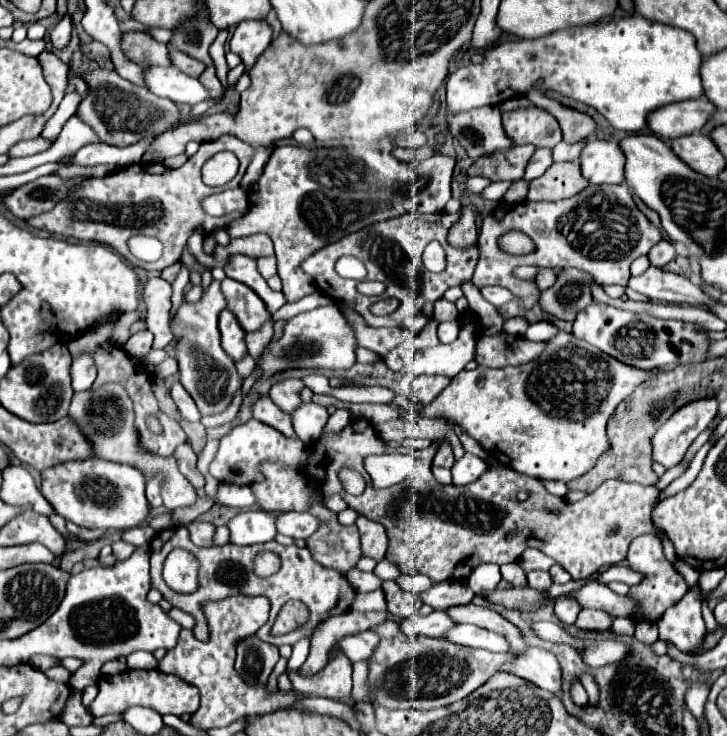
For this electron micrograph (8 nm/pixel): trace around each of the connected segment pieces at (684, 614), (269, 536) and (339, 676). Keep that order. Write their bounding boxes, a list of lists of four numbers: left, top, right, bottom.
[[659,584,705,652],[229,510,275,546],[289,653,355,708]]

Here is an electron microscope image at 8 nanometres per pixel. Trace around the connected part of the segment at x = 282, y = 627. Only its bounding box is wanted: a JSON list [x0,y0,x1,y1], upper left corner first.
[271,600,309,636]

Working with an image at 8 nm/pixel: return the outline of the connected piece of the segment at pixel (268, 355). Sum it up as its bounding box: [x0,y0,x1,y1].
[255,304,355,380]

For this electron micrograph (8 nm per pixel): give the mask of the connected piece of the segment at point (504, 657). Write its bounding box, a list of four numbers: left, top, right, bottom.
[369,620,513,708]

